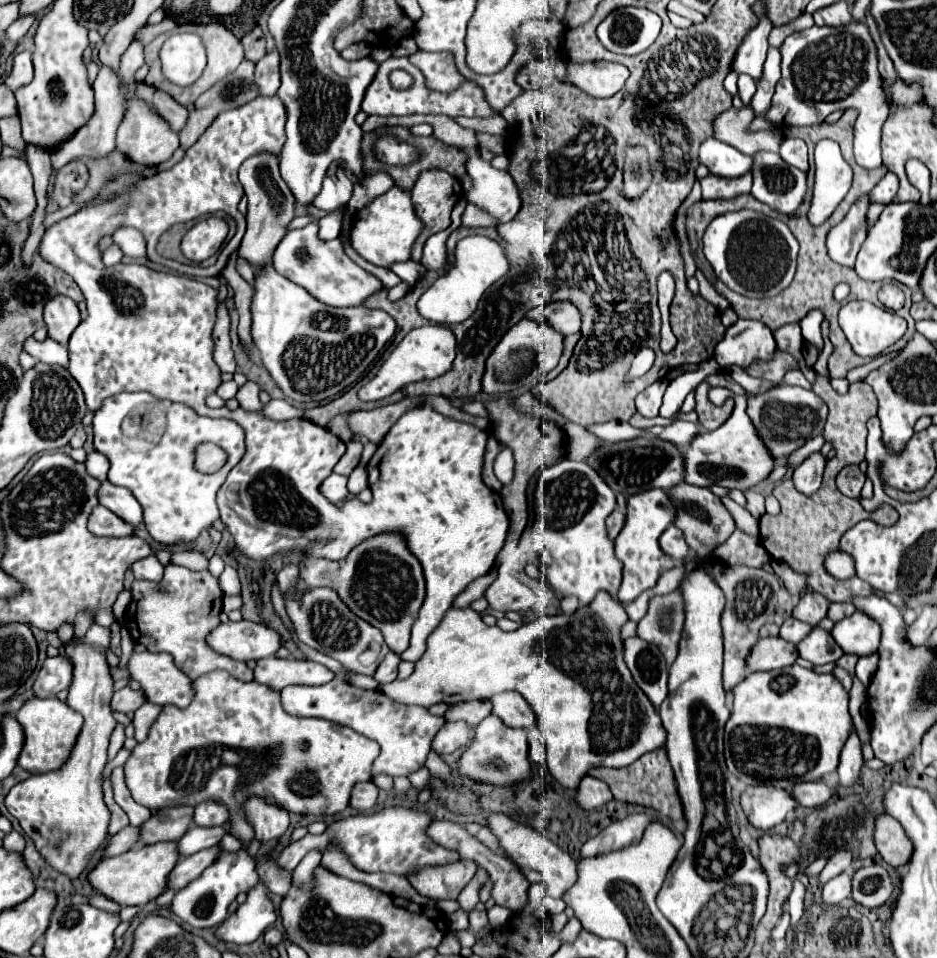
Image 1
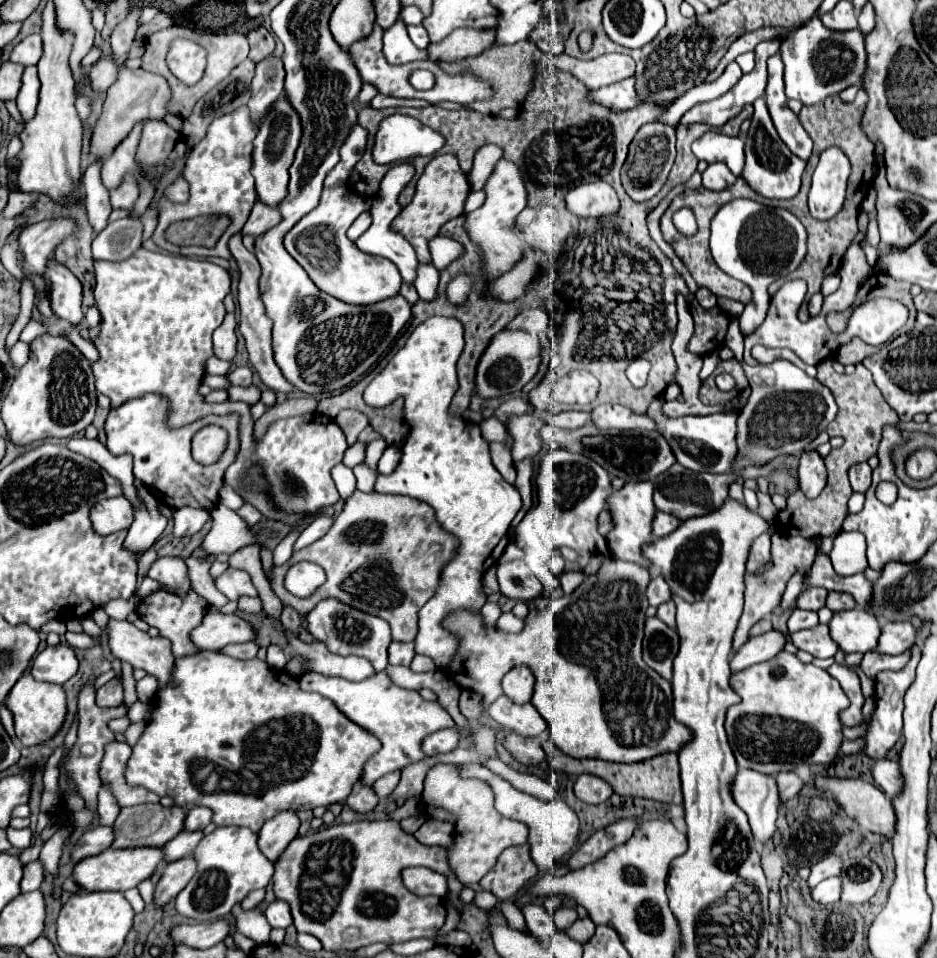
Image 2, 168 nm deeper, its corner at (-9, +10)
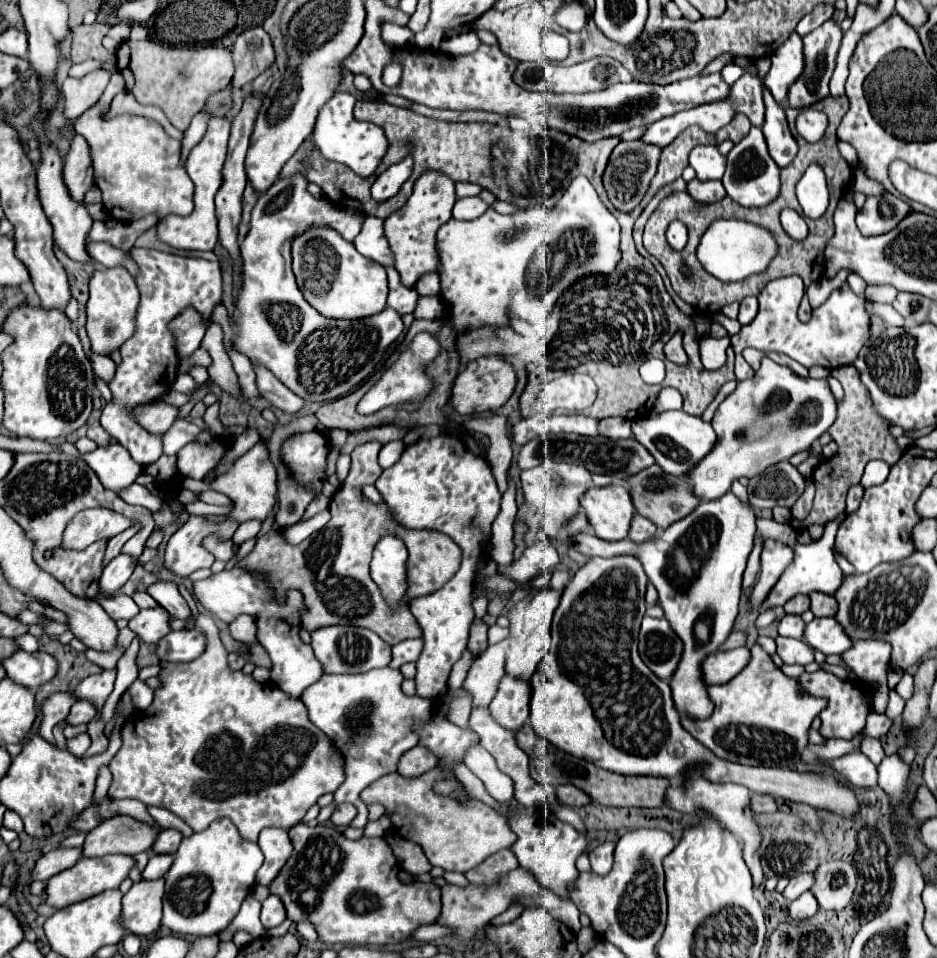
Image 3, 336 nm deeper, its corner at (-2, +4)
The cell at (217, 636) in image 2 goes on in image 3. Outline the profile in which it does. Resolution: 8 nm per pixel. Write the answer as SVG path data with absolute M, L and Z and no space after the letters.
M199 628L179 630L167 634L157 644L157 656L159 660L169 660L169 662L191 662L205 652L205 646L207 646L207 636Z

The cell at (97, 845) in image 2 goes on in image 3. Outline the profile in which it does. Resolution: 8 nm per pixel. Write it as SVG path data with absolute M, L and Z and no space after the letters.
M55 848L47 854L43 854L37 860L37 866L33 868L33 880L43 880L47 882L51 876L71 868L73 864L77 864L83 858L83 848Z

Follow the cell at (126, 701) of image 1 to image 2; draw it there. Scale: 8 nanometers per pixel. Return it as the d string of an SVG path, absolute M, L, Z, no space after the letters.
M114 678L106 682L100 690L96 690L96 704L100 704L100 708L114 708L122 702L122 698L124 694L122 694L120 678Z

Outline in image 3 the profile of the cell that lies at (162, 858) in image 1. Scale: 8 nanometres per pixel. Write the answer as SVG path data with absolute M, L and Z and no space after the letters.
M101 856L101 858L81 858L81 862L77 862L77 866L67 868L65 872L53 876L47 882L45 888L45 896L47 896L47 904L55 906L55 908L65 908L69 904L81 902L85 898L91 898L95 894L101 894L105 890L117 890L121 886L121 882L125 878L129 878L131 868L135 866L135 858L133 856Z

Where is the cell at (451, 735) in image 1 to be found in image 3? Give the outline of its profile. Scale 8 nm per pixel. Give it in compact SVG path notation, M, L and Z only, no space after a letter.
M415 746L401 756L397 772L403 776L419 776L419 774L433 770L437 766L437 762L439 762L437 756L431 754L425 746Z

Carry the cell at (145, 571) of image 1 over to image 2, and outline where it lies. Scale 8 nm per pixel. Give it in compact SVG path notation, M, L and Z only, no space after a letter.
M172 556L158 558L152 564L148 576L158 580L160 584L164 584L176 596L186 596L188 590L190 590L188 566L186 566L186 562L182 558L172 558Z

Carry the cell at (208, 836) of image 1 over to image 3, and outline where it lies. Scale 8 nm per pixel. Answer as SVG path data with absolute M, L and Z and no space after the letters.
M153 854L149 858L149 864L145 868L145 872L141 874L145 880L155 880L155 878L163 878L167 874L167 870L173 864L173 856L171 854Z

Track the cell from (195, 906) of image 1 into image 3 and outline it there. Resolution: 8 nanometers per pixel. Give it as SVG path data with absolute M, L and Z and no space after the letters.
M219 818L207 830L185 838L175 852L175 862L165 878L161 924L193 938L219 934L239 912L243 898L255 888L255 876L261 862L261 848L255 842L241 838L229 818Z

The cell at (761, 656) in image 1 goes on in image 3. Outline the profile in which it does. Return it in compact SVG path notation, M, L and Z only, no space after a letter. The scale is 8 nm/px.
M747 646L735 650L715 652L703 662L703 676L707 684L725 684L735 678L751 660L751 652Z

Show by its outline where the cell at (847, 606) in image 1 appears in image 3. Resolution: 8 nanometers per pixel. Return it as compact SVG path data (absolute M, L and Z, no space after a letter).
M811 594L811 612L815 616L833 616L837 614L837 600L829 594Z

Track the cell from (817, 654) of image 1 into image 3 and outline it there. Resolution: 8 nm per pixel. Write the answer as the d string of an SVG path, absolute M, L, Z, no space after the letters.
M777 638L777 654L785 664L809 664L815 660L815 648L807 644L805 640L795 640L795 638Z

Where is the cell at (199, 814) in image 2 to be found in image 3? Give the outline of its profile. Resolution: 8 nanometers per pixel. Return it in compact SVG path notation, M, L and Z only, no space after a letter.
M163 830L157 838L157 842L153 844L153 852L157 854L173 854L173 850L177 850L177 846L181 844L183 840L183 834L179 830Z

